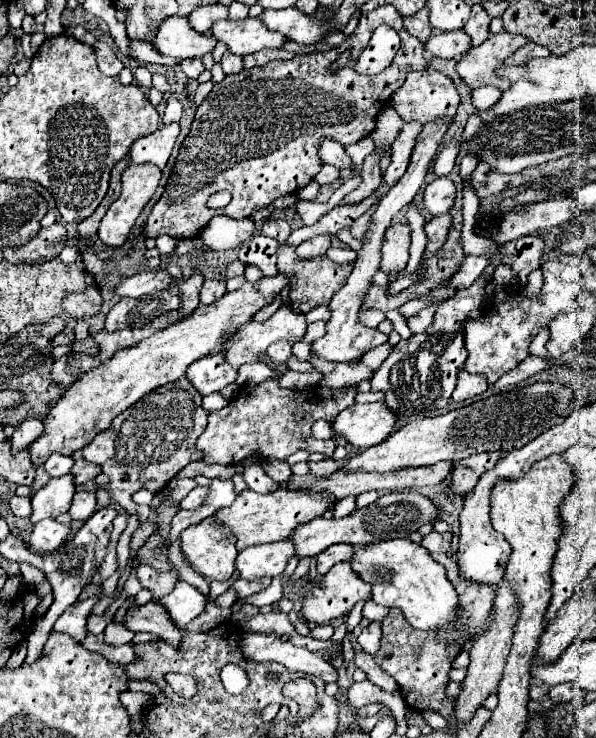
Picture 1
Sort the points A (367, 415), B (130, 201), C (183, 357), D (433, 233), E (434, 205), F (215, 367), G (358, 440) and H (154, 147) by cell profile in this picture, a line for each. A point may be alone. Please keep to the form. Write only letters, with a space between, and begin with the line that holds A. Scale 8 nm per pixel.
A G
B
C
D
E
F
H

